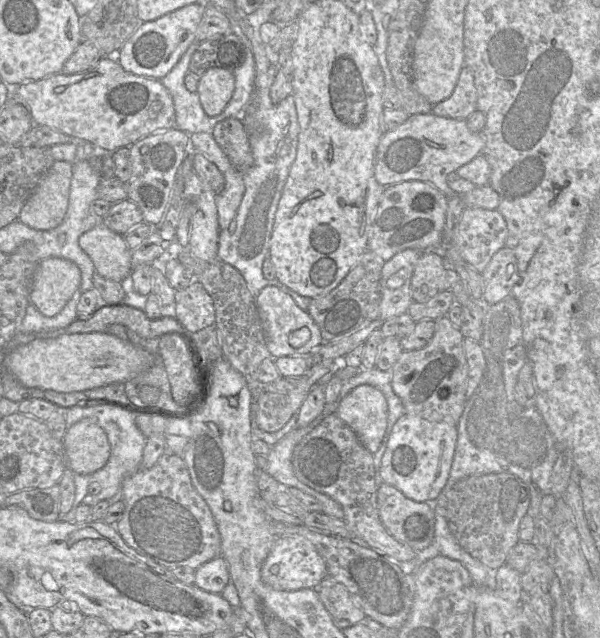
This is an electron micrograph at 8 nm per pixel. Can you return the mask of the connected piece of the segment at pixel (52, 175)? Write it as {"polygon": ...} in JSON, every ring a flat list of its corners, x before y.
{"polygon":[[54,161,25,202,17,220,36,230,59,226,68,209,72,167,73,163]]}

